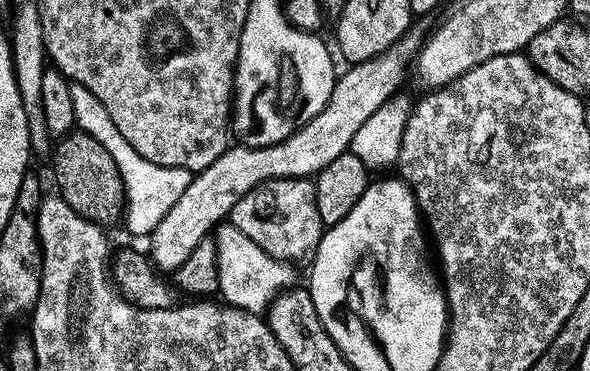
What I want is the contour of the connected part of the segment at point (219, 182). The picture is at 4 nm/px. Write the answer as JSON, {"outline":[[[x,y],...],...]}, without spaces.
{"outline":[[[418,26],[408,28],[407,33],[396,44],[389,46],[381,54],[360,64],[350,65],[346,69],[348,72],[340,71],[333,86],[333,94],[329,94],[329,102],[325,102],[321,111],[305,126],[298,128],[289,138],[265,148],[228,146],[221,154],[221,158],[217,158],[217,162],[212,162],[210,166],[205,166],[205,170],[194,173],[185,194],[181,194],[181,198],[177,198],[177,202],[173,202],[169,214],[165,214],[165,218],[161,218],[161,222],[157,222],[157,226],[150,234],[151,263],[164,274],[176,272],[181,266],[181,262],[185,262],[185,258],[189,258],[189,254],[193,254],[195,247],[203,240],[208,239],[213,230],[230,217],[233,206],[237,206],[237,202],[241,202],[241,198],[245,198],[245,194],[249,194],[249,190],[253,190],[258,184],[264,184],[267,180],[284,180],[285,178],[302,180],[318,176],[321,170],[325,170],[325,166],[329,166],[329,162],[333,162],[333,158],[337,158],[342,152],[350,149],[357,130],[360,130],[361,126],[365,126],[365,122],[368,122],[369,118],[377,113],[377,110],[381,110],[381,106],[384,106],[387,100],[402,89],[399,87],[402,86],[403,79],[407,76],[407,67],[409,69],[412,67],[424,41],[425,32],[422,32]]]}

